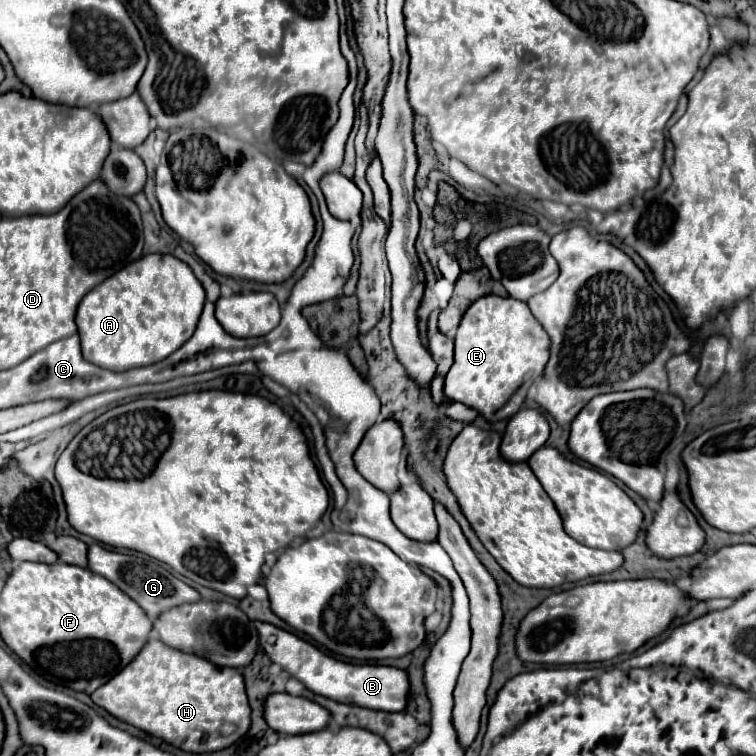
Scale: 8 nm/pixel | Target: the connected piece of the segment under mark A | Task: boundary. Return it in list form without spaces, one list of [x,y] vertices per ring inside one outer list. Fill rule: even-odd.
[[[146,254],[82,298],[76,312],[82,356],[112,372],[156,364],[194,334],[202,306],[204,288],[188,264],[170,254]]]

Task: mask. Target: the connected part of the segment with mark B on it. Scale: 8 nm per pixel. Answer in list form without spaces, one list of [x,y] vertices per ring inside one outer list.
[[[256,622],[260,644],[264,644],[264,652],[270,656],[272,662],[280,664],[284,672],[288,672],[292,678],[300,680],[310,692],[322,694],[336,702],[346,702],[362,708],[372,710],[404,710],[406,698],[408,698],[408,674],[398,668],[390,666],[378,666],[378,664],[348,664],[336,658],[326,656],[310,642],[280,630],[266,622]]]

